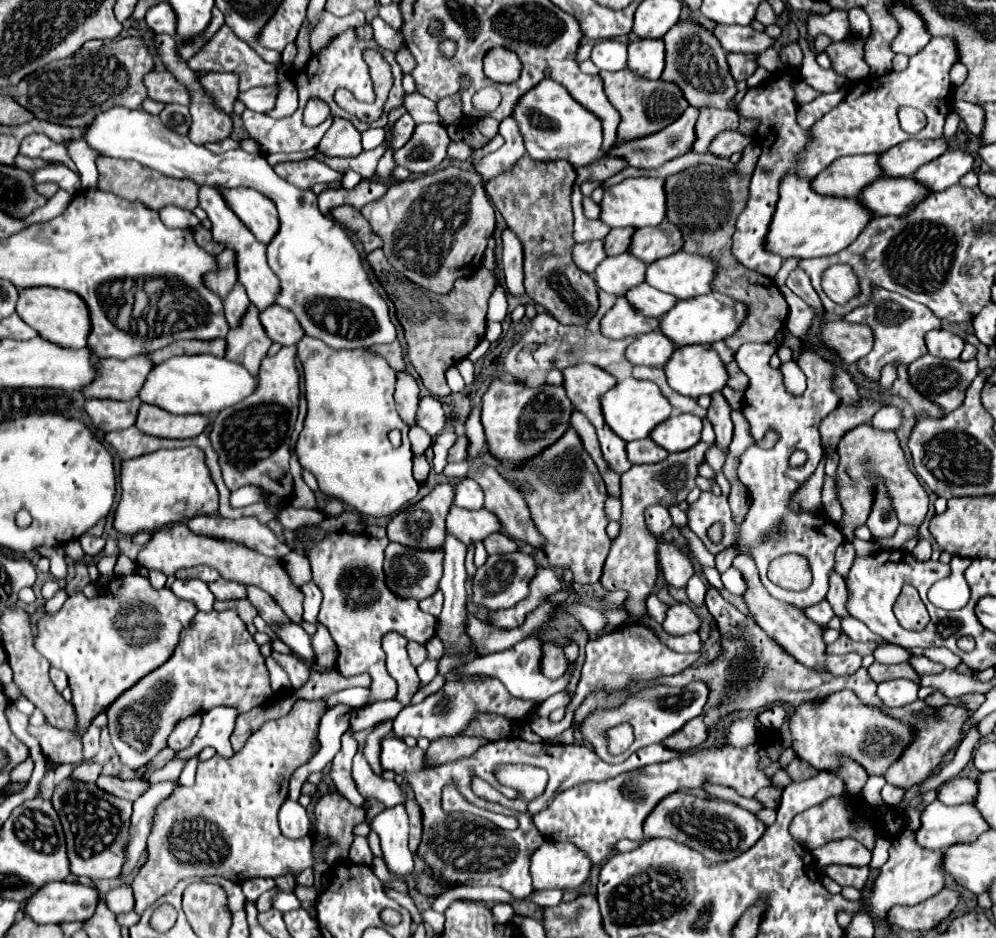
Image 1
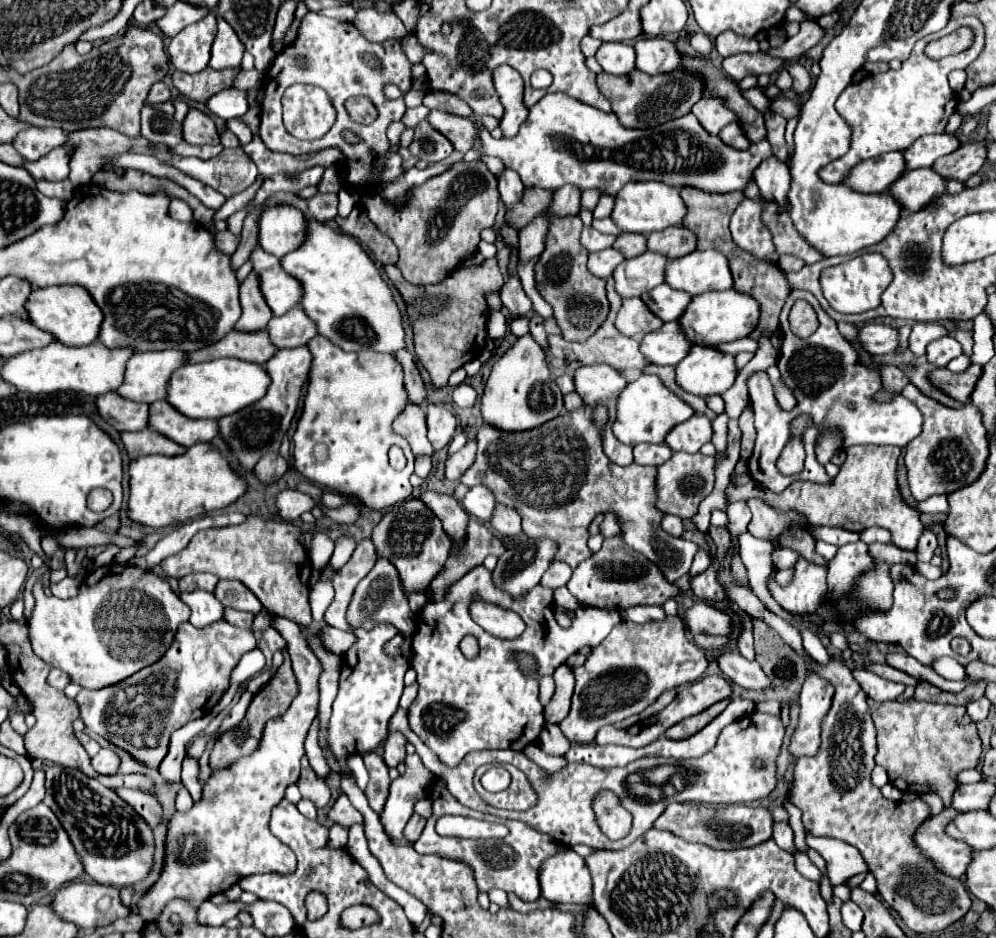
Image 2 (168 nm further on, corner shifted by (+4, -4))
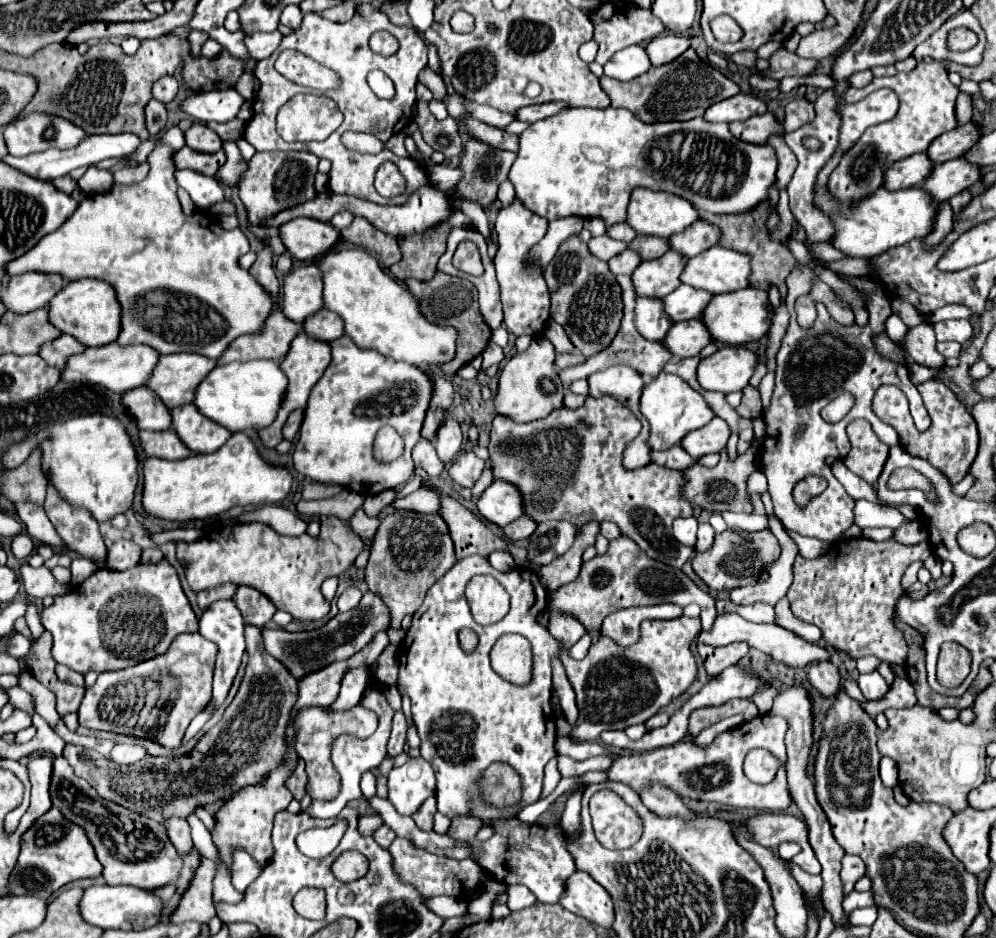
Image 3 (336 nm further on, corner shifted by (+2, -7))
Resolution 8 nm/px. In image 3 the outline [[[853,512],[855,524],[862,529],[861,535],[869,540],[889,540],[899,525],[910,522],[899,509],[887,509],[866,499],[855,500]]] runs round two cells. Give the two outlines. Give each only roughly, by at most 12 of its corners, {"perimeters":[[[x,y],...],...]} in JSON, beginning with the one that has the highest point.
{"perimeters":[[[855,500],[855,524],[865,528],[910,522],[899,509]],[[889,527],[865,528],[861,535],[869,540],[893,538]]]}

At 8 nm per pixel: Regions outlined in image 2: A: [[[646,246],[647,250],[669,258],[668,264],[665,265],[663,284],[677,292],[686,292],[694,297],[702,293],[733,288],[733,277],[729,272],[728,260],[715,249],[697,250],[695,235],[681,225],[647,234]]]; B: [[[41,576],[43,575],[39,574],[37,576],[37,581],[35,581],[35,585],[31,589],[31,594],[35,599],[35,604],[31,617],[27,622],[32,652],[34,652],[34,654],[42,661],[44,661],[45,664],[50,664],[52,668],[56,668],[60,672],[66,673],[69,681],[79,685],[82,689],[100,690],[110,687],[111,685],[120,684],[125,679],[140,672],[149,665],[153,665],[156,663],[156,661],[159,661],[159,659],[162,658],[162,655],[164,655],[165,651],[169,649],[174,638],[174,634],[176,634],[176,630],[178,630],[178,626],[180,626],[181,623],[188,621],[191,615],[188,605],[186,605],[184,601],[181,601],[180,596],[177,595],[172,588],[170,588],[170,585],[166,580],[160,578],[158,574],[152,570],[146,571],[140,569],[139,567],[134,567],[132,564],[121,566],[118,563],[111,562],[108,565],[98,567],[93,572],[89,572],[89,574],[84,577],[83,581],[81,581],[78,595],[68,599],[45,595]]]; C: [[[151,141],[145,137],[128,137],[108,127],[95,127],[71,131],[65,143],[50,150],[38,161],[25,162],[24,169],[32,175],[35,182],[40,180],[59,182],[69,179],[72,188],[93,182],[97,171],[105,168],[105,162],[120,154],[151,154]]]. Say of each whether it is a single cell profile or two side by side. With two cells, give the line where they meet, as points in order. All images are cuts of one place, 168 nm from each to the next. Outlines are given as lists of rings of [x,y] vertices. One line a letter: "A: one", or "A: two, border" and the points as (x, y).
A: two, border (696, 250), (694, 249), (682, 256), (669, 258)
B: one
C: two, border (61, 145), (66, 147), (70, 153), (68, 158), (69, 178)

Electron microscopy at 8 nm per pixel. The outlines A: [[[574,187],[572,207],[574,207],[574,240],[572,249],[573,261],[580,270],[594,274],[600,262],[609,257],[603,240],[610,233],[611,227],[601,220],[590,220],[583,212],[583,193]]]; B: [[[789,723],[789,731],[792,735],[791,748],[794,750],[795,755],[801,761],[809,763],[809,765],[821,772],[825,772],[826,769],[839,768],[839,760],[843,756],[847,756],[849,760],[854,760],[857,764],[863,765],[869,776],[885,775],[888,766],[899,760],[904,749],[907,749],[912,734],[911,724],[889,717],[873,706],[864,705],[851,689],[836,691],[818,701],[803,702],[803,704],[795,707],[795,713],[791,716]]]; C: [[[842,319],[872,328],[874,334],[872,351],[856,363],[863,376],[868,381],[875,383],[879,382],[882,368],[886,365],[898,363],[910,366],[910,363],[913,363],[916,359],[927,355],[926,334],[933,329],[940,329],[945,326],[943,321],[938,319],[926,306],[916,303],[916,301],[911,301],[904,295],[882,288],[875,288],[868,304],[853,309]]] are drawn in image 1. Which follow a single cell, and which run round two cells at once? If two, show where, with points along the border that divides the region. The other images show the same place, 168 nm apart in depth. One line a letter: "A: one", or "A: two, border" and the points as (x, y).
A: two, border (602, 240), (594, 239), (575, 243)
B: one
C: one

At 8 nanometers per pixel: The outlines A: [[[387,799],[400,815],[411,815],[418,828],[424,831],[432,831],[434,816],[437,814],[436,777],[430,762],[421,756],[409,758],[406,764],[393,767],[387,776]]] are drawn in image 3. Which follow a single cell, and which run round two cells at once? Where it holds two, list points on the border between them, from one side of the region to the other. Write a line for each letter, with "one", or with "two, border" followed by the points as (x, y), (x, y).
A: two, border (434, 796), (430, 795), (411, 815)

